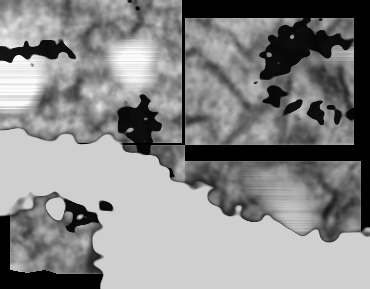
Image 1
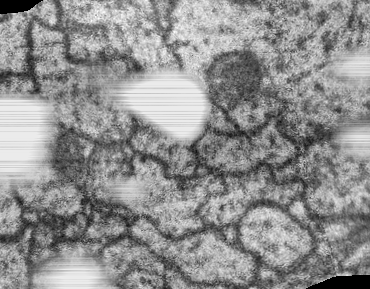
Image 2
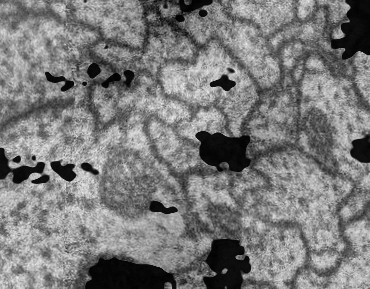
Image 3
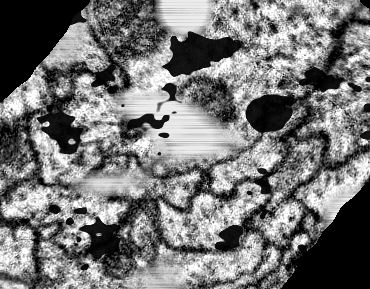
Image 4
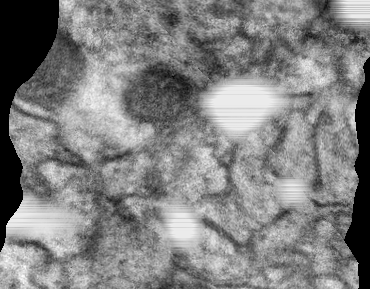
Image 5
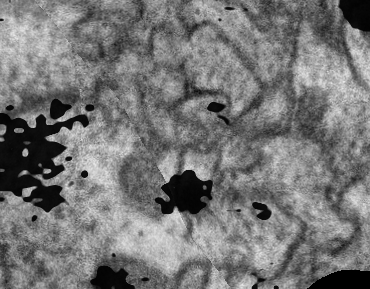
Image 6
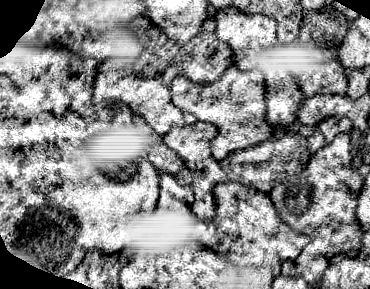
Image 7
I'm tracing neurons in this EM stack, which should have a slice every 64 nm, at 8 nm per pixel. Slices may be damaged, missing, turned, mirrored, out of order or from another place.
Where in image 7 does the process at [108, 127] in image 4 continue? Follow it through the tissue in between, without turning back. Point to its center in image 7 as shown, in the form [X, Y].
[165, 263]

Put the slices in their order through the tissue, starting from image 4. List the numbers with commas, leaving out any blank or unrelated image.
4, 6, 1, 3, 5, 7, 2

